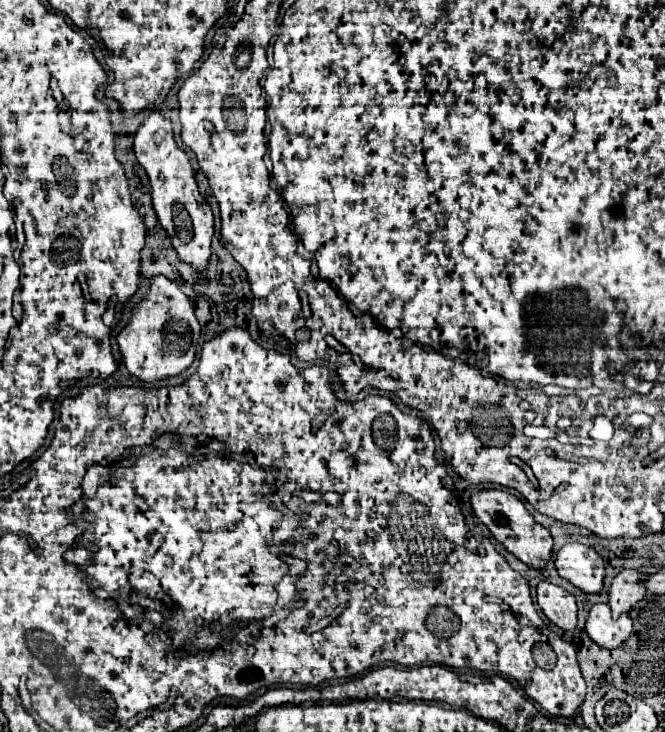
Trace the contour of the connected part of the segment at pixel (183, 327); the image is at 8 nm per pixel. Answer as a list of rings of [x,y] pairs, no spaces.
[[[154,276],[150,278],[148,296],[134,306],[130,322],[116,340],[128,372],[144,382],[156,382],[180,374],[194,362],[200,346],[200,324],[194,316],[190,298],[176,286],[176,282],[166,276]]]

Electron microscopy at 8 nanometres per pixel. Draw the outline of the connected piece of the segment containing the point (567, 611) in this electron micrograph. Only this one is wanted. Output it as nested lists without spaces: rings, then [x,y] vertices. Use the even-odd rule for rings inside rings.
[[[540,582],[538,584],[538,606],[546,614],[546,618],[556,624],[562,630],[574,630],[576,628],[576,600],[570,592],[564,588]]]

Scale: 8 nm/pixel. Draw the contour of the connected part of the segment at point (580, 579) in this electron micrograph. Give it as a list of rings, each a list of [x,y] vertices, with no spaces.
[[[572,542],[564,544],[556,554],[556,570],[584,592],[600,592],[604,582],[604,562],[594,548]]]

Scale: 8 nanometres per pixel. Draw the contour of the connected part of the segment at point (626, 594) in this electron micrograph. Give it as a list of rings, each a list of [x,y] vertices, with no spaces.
[[[622,570],[620,574],[614,576],[612,584],[610,584],[610,608],[612,608],[612,616],[618,618],[620,614],[628,612],[638,600],[644,598],[646,588],[642,586],[642,582],[646,580],[646,574],[640,574],[636,570]]]

